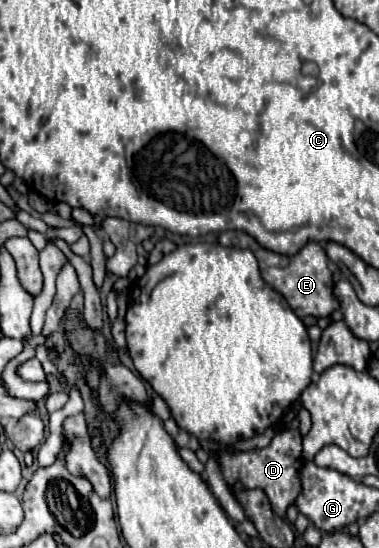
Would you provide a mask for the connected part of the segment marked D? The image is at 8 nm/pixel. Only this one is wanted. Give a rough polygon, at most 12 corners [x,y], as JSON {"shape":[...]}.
{"shape":[[299,430],[279,432],[267,448],[221,452],[229,486],[261,488],[285,516],[301,492]]}

